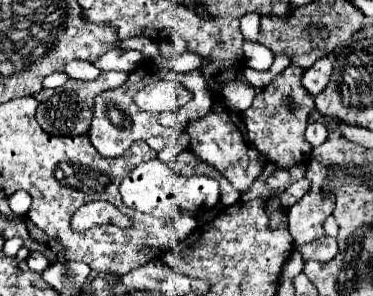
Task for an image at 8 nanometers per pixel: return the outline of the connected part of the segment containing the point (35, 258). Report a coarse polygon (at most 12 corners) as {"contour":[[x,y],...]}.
{"contour":[[39,252],[27,258],[31,270],[41,272],[49,266],[49,260]]}

